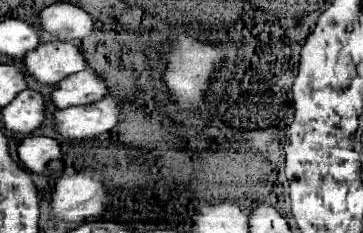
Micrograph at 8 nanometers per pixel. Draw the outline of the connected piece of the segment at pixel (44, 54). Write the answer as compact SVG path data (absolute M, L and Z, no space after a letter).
M66 41L38 45L24 57L24 65L34 79L46 85L56 85L62 79L88 69L86 55L76 45Z

